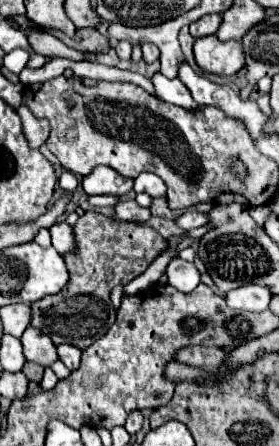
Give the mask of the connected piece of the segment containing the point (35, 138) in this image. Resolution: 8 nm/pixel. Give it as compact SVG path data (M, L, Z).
M20 106L16 112L22 120L24 134L26 134L30 148L40 148L50 136L50 124L46 120L38 120L26 106Z

